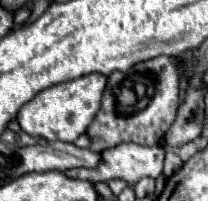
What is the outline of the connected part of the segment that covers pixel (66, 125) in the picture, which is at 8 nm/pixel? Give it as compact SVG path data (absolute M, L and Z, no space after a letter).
M87 74L69 82L55 84L43 92L39 92L31 102L27 102L17 116L17 122L29 136L43 136L47 140L75 142L87 126L93 122L95 114L101 108L101 98L107 86L105 74Z

